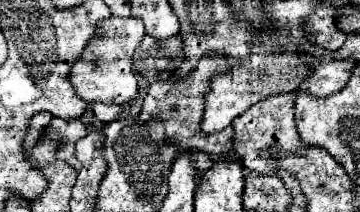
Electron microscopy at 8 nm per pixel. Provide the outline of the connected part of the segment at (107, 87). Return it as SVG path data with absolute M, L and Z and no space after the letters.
M108 17L100 21L92 41L88 41L84 53L78 57L78 61L72 63L68 73L68 81L76 89L76 95L88 105L96 101L116 105L130 103L138 93L138 83L134 79L130 59L144 35L144 23L138 17Z

